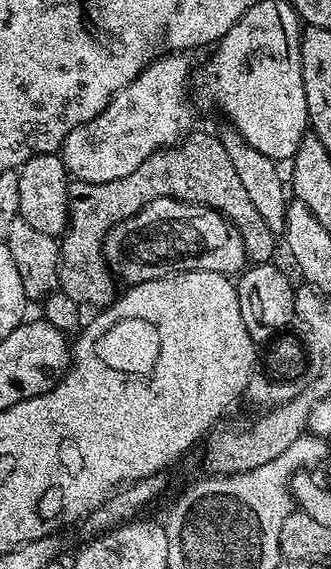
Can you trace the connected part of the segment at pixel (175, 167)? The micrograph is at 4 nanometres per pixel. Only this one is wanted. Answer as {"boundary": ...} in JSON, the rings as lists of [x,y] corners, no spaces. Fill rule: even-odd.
{"boundary":[[[197,132],[184,136],[169,148],[149,154],[149,158],[145,158],[145,162],[141,162],[133,174],[125,174],[125,178],[117,178],[113,182],[72,179],[68,183],[69,219],[67,230],[59,240],[58,291],[76,300],[80,306],[96,304],[96,309],[106,308],[113,299],[113,276],[103,258],[103,239],[115,224],[137,214],[157,198],[173,198],[209,206],[240,230],[263,228],[261,216],[254,209],[253,201],[245,194],[237,178],[237,170],[233,170],[233,162],[229,162],[229,154],[225,154],[225,146],[221,146],[218,135],[206,136],[203,132]]]}

